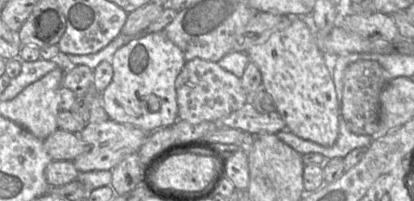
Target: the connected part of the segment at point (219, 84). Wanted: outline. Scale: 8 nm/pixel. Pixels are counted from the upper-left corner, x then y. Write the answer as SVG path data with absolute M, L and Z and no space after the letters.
M200 58L187 61L175 80L178 104L178 120L197 124L216 121L239 110L249 101L241 79L220 67L217 62Z

